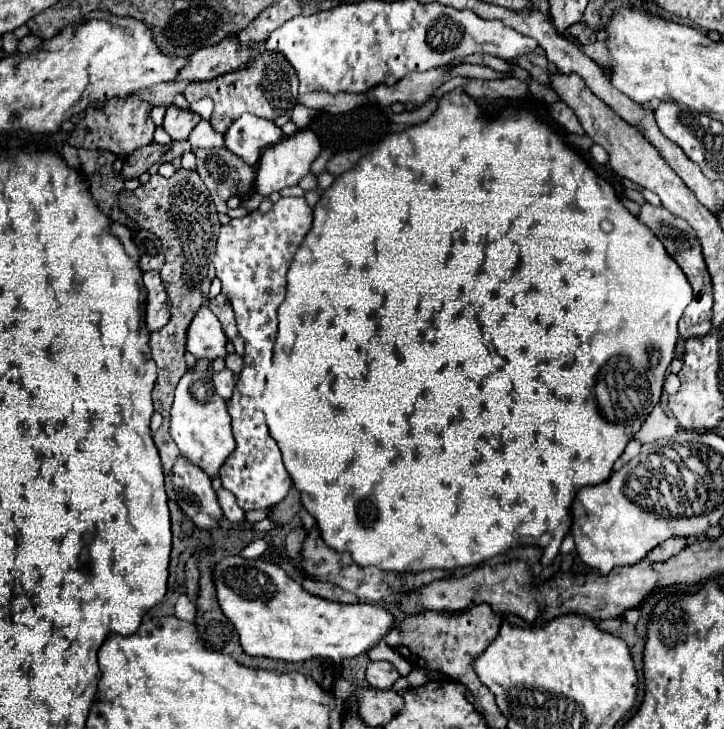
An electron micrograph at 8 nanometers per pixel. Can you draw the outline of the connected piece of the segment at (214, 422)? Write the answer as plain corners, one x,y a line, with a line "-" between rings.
210,371
186,373
180,379
176,387
176,399
172,405
170,435
176,441
180,455
186,457
192,465
198,465
210,479
218,477
220,467
234,453
236,441
232,437
230,415
226,411
226,403
222,401
222,397
218,397
218,393
214,391

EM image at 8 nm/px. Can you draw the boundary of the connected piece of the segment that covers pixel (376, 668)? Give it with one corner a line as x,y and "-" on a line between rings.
374,661
368,663
366,679
374,689
390,689
400,679
400,673
390,661

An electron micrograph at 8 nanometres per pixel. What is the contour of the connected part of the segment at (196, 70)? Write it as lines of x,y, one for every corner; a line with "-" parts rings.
236,35
226,37
218,45
198,49
178,71
176,81
208,81
222,73
240,69
248,59
248,51
238,45

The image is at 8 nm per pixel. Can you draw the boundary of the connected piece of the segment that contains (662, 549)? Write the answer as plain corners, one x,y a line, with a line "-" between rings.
682,537
668,539
668,541
664,541
662,545
658,545
656,549
652,549
652,551
646,555
646,559
648,559
648,561
654,561
654,563
658,563
658,561
668,561
670,557
678,555
684,547
686,547
686,539
682,539

